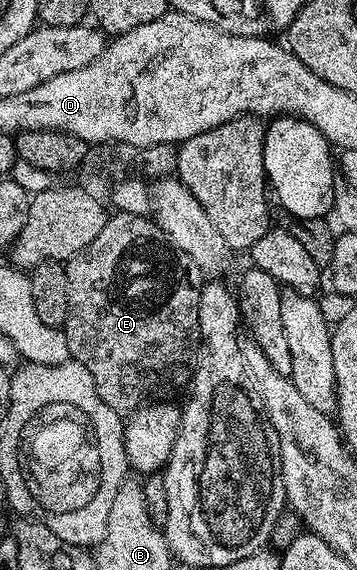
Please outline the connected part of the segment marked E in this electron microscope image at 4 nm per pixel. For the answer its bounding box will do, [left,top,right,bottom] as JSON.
[63,212,203,414]

